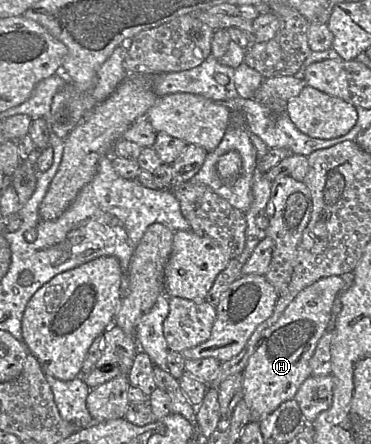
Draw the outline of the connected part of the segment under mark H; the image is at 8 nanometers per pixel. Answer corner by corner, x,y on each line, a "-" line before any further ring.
340,276
321,278
305,287
288,304
278,320
266,328
260,336
253,354
243,371
243,400
251,411
251,419
259,421
272,413
283,402
293,399
306,378
311,376
310,359
318,341
327,331
333,302
341,291
344,281

